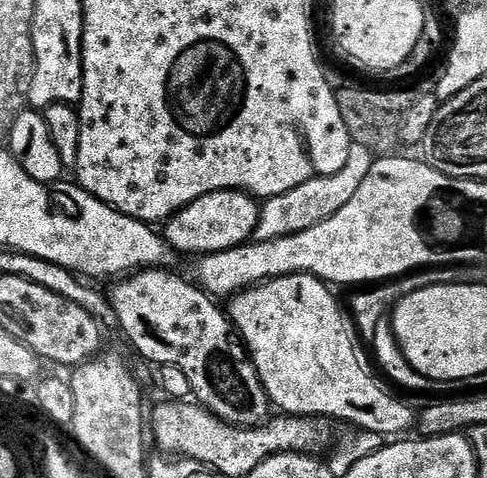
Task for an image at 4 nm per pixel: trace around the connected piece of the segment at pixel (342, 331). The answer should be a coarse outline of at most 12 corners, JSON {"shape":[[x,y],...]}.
{"shape":[[332,288],[230,298],[267,397],[395,439],[417,421],[359,358]]}

